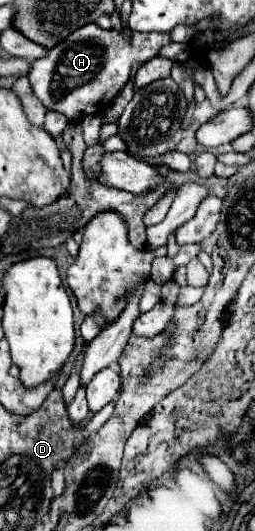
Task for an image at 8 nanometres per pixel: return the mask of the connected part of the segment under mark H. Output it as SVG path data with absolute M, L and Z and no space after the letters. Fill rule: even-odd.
M89 23L81 29L77 29L75 33L71 33L67 37L67 41L55 45L55 49L49 49L47 57L39 59L33 63L33 69L29 73L29 81L31 81L31 89L35 93L35 97L45 105L45 109L63 113L69 121L79 121L85 115L91 113L101 113L105 111L111 101L115 99L115 95L131 81L131 65L135 61L145 63L149 59L153 59L157 55L157 51L169 43L169 33L131 33L131 43L127 43L121 33L117 31L103 31L97 25Z

